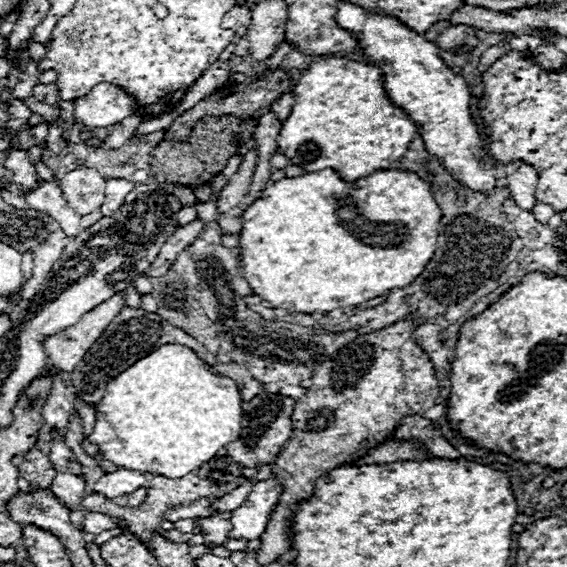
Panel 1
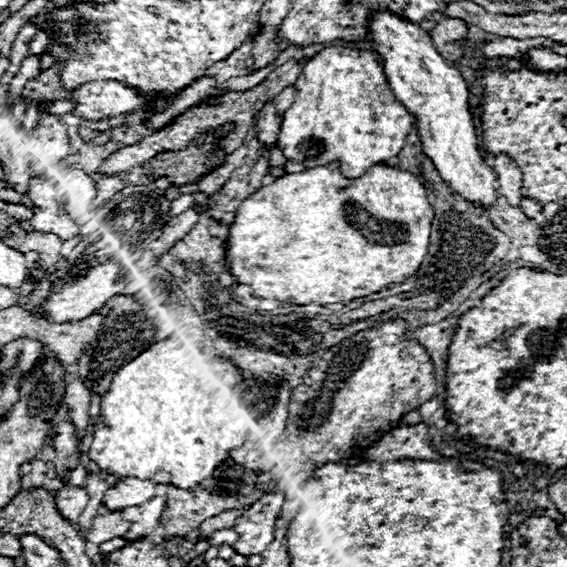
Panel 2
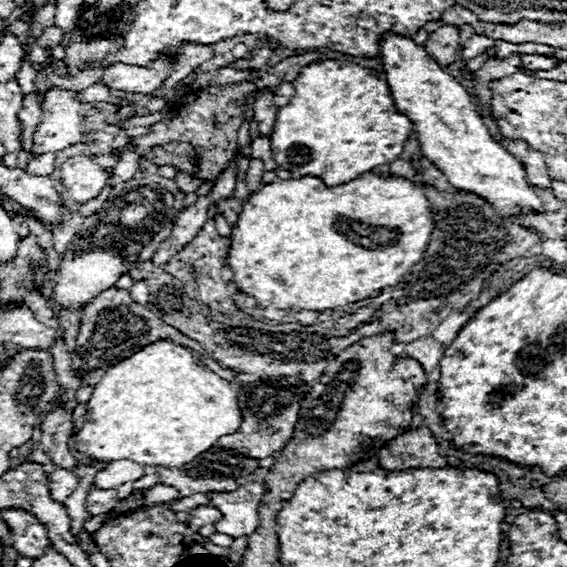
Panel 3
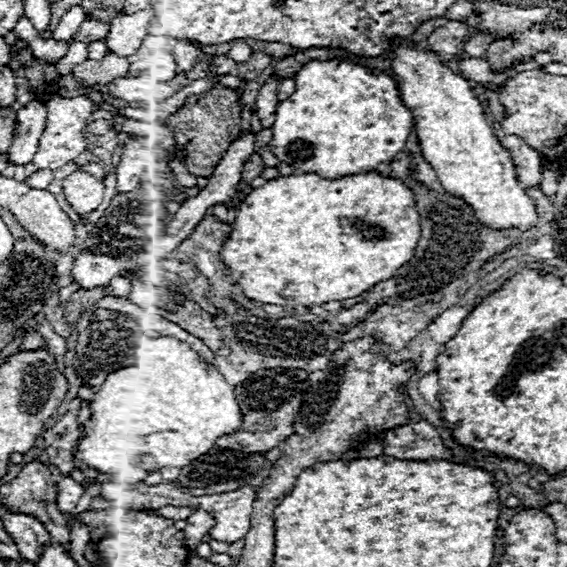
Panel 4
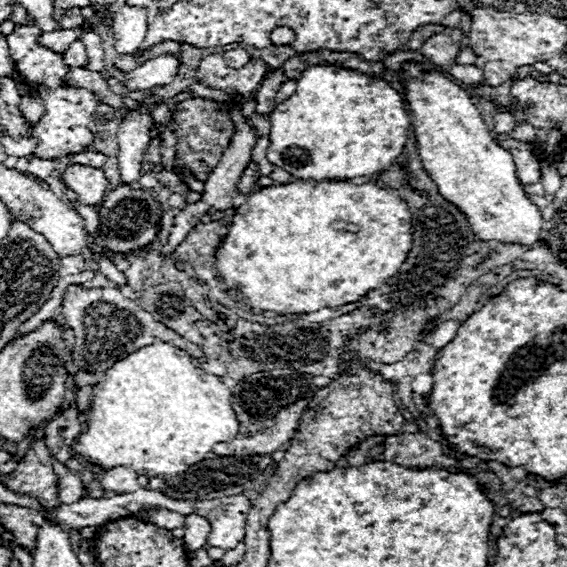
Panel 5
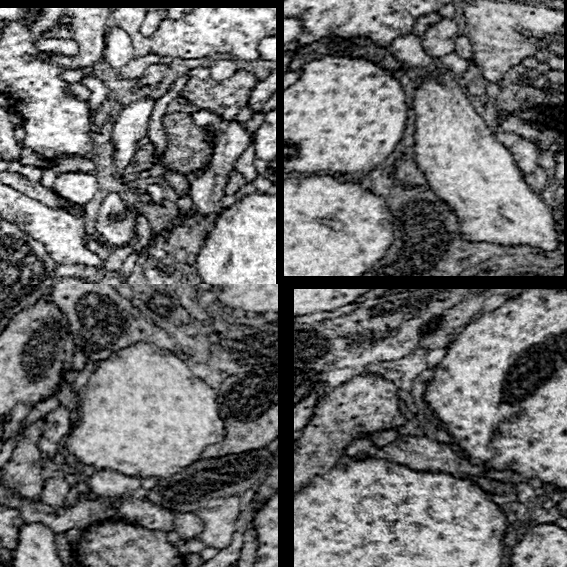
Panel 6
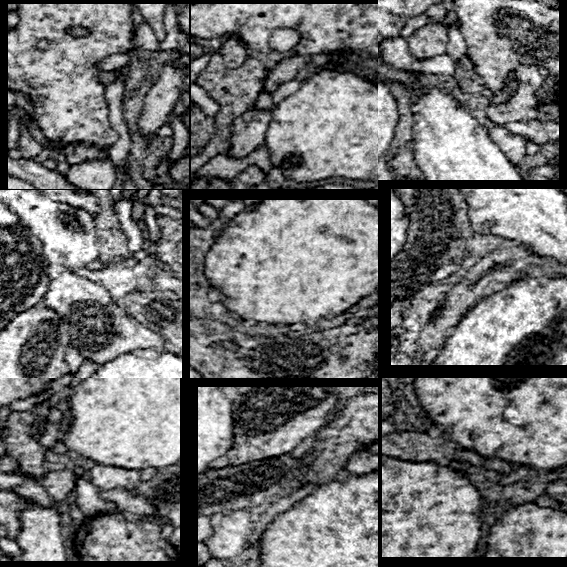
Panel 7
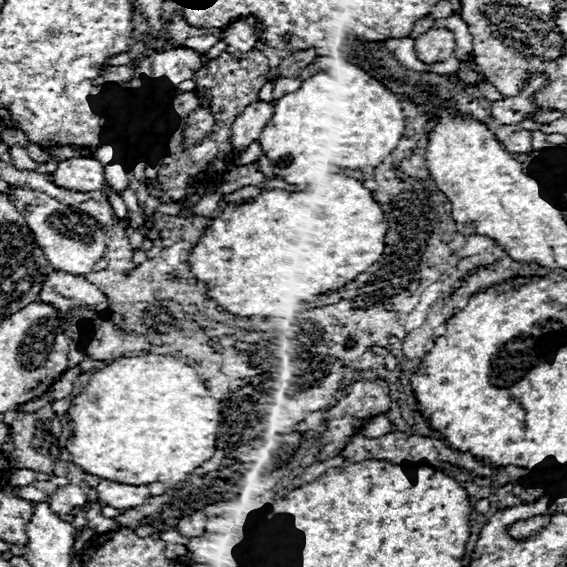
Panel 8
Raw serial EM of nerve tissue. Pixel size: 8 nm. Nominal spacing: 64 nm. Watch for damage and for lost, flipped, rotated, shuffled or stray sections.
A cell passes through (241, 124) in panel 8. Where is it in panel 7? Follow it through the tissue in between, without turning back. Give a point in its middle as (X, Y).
(248, 134)

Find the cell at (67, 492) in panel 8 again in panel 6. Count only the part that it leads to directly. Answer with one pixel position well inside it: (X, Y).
(54, 492)

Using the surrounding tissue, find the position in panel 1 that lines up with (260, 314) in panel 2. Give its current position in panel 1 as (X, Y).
(269, 324)

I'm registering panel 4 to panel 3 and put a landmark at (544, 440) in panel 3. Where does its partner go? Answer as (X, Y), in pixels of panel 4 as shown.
(550, 435)

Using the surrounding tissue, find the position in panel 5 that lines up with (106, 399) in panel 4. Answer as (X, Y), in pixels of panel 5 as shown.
(106, 393)

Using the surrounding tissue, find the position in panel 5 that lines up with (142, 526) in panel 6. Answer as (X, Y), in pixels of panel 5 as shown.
(150, 524)

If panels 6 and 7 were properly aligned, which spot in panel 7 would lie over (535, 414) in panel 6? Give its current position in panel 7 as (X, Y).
(525, 400)

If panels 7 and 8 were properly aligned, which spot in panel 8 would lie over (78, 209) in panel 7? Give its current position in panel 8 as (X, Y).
(82, 214)

